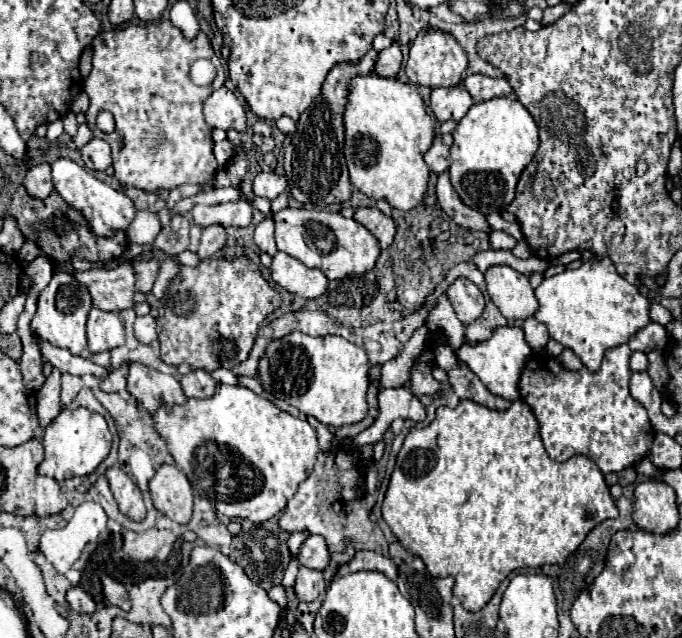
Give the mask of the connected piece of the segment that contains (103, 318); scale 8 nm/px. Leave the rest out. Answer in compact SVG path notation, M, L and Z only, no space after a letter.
M90 310L88 316L88 348L90 354L112 350L124 344L124 324L116 312Z

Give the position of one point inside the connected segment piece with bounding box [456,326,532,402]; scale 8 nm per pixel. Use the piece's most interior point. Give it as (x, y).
(497, 361)

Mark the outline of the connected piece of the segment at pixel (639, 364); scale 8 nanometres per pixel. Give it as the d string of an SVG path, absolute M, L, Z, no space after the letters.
M634 352L634 354L632 354L632 358L630 358L630 368L632 368L634 372L644 372L644 370L648 370L648 366L650 366L650 362L648 362L648 356L646 356L644 352Z

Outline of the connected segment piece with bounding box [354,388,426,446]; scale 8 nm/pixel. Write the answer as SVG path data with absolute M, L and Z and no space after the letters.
M386 388L378 392L378 418L370 428L360 432L354 438L356 446L364 444L374 444L380 440L380 436L386 432L386 428L392 424L396 418L404 420L414 420L414 422L424 422L426 418L426 408L424 404L406 388Z

